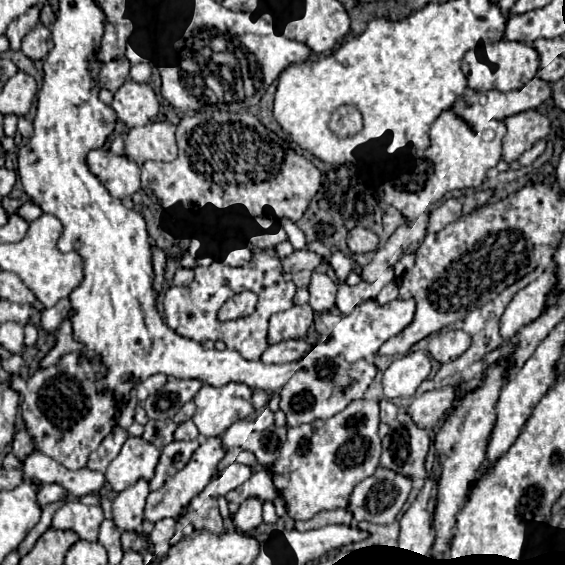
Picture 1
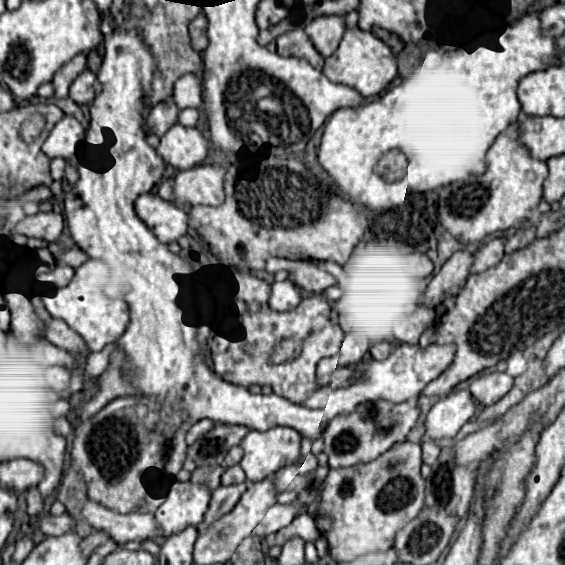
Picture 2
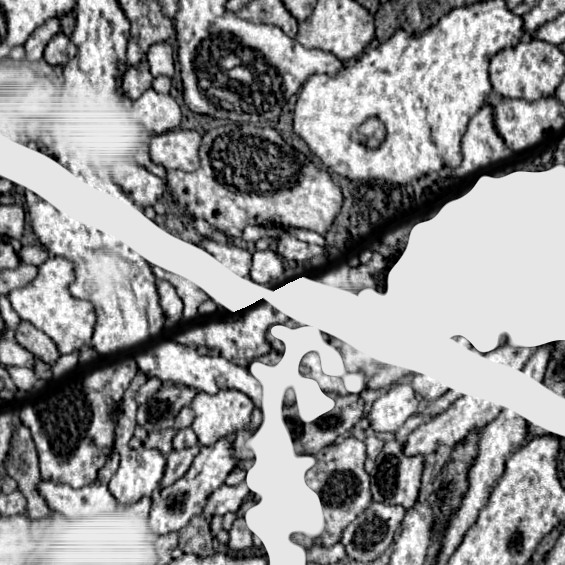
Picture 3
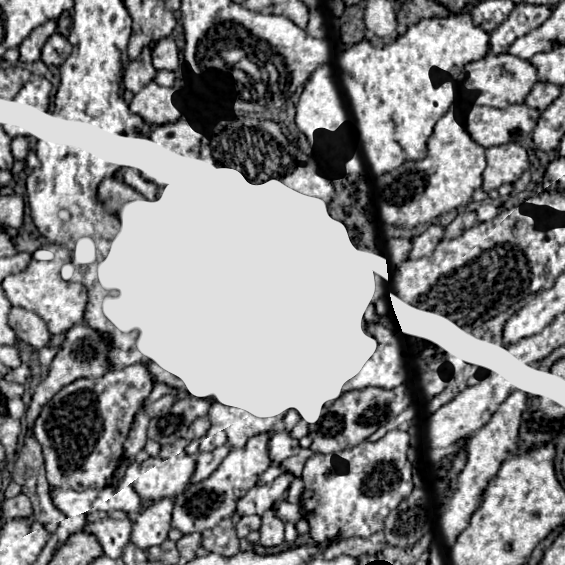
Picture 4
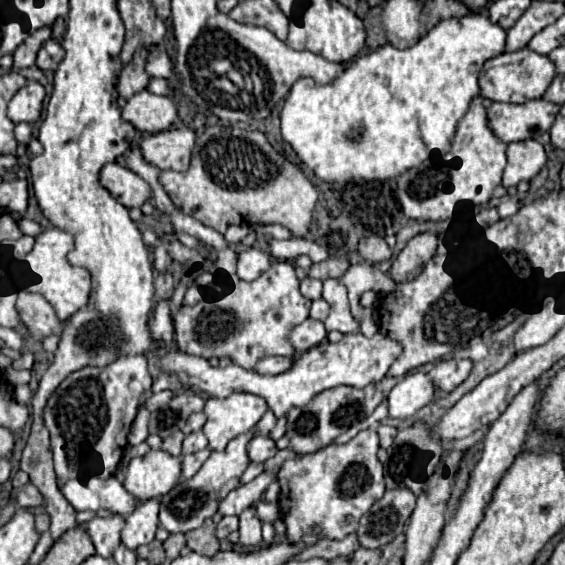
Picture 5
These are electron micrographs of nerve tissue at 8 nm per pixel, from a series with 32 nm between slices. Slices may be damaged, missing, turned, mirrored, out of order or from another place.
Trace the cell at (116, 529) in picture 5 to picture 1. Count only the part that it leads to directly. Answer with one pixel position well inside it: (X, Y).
(86, 521)

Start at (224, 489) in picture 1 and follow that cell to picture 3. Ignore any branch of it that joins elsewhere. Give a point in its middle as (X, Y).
(227, 500)

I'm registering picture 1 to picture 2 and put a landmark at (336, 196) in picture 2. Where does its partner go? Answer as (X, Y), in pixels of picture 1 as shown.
(289, 152)

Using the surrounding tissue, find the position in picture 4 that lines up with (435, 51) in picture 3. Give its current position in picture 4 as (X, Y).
(401, 59)

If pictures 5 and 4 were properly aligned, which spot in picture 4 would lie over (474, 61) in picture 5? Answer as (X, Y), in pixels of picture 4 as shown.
(455, 63)

